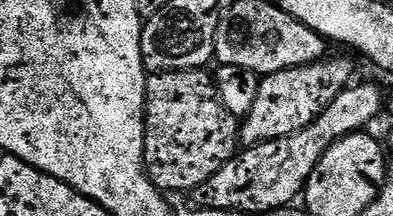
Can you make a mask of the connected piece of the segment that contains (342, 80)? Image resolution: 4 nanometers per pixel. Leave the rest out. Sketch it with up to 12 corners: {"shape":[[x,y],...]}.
{"shape":[[347,59],[264,77],[242,119],[253,147],[305,129],[352,83]]}

